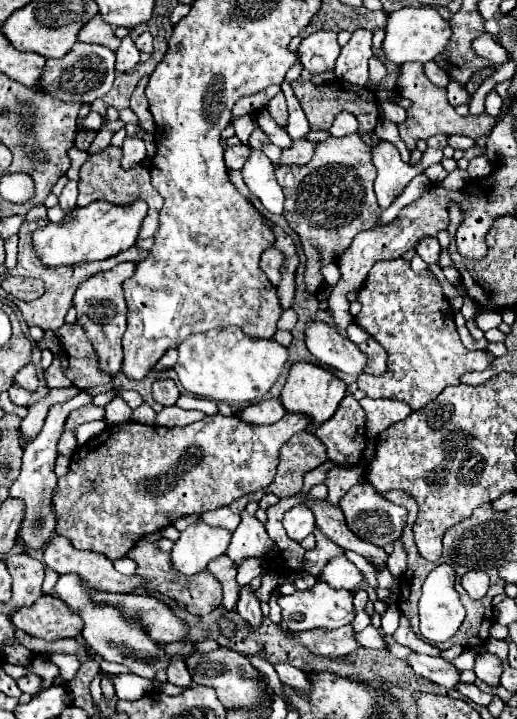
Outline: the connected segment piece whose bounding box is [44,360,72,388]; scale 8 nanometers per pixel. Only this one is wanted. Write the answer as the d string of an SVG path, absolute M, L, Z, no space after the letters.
M54 360L52 366L48 368L48 372L44 372L46 378L46 386L48 388L64 388L64 386L72 386L72 382L64 376L64 372L60 370L60 360Z

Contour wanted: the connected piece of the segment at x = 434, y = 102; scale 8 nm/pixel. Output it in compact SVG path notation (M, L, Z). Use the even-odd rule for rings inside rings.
M402 64L402 76L400 76L400 88L402 88L402 96L410 98L414 104L408 108L408 118L406 122L402 122L402 140L408 144L410 150L416 148L416 142L418 140L428 140L430 136L436 136L436 134L464 134L464 136L470 136L470 138L478 138L482 134L486 134L492 126L494 126L496 120L494 117L483 112L478 116L462 117L456 114L454 106L448 104L446 100L446 90L432 84L424 70L422 70L422 64Z

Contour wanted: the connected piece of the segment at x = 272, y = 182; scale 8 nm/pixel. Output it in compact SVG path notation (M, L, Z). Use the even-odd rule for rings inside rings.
M250 148L250 156L242 168L242 178L268 212L284 214L284 194L274 178L274 164L266 158L262 150Z

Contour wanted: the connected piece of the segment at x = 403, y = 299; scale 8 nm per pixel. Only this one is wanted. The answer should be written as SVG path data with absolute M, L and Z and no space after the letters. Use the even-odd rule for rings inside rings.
M404 258L376 262L358 292L362 304L356 324L364 328L388 354L388 374L372 378L362 374L358 388L370 398L398 398L420 410L434 400L446 386L460 384L460 376L472 370L484 370L494 356L486 352L472 352L460 344L454 310L446 300L440 282L429 268L412 272Z

